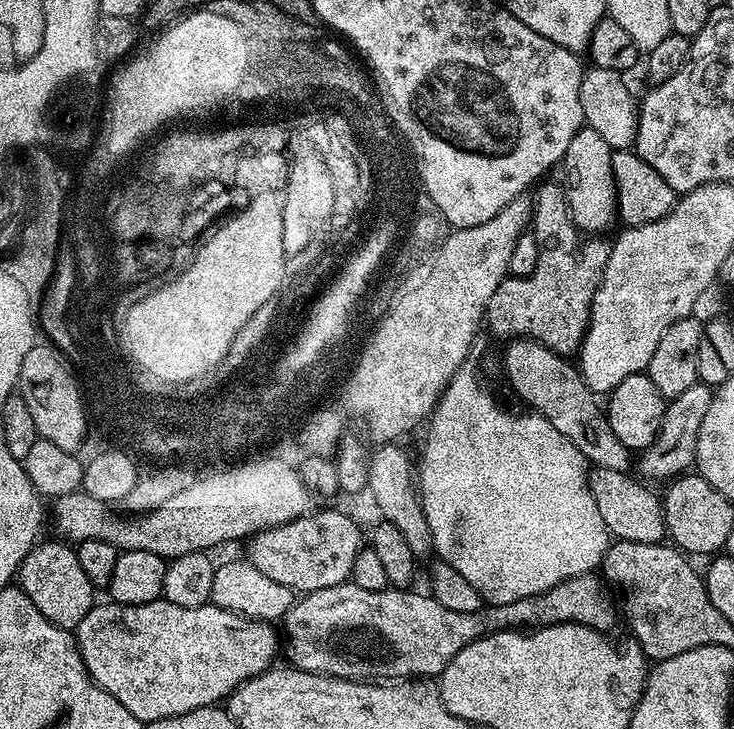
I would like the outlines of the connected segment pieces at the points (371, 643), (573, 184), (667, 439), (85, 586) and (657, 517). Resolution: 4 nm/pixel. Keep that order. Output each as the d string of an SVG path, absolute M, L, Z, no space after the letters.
M596 574L574 576L538 596L522 598L521 601L513 604L488 604L487 606L481 606L477 612L462 614L459 610L446 610L446 606L442 606L442 602L438 602L430 594L424 593L423 596L420 592L412 592L413 590L391 586L383 588L381 592L378 590L362 590L362 586L345 582L338 586L326 586L326 590L314 590L313 592L303 593L290 606L290 610L282 618L282 625L284 624L284 632L282 628L282 648L283 651L284 648L288 651L287 663L291 667L301 668L304 672L309 672L310 674L322 674L323 676L333 676L343 680L359 680L361 682L391 682L409 678L436 678L444 671L444 667L452 661L454 654L458 654L458 650L470 646L470 642L480 640L483 636L491 636L493 632L506 632L513 626L527 626L529 629L535 630L546 628L549 624L585 624L591 628L600 628L602 624L600 620L604 620L608 616L608 600L600 593L600 584L602 585L601 577Z
M581 126L574 138L570 138L570 146L566 146L566 154L562 161L564 196L568 200L568 213L572 215L572 221L585 234L607 233L607 228L612 223L617 223L613 151L614 149L598 135L598 130L587 126Z
M698 382L690 386L690 390L673 396L667 401L660 433L654 438L651 446L643 449L638 456L638 468L640 464L641 472L639 475L645 481L664 480L663 482L668 482L687 473L695 465L698 430L702 430L702 418L706 418L706 410L710 410L712 394L713 389L709 385Z
M59 539L47 540L37 544L30 550L30 554L26 554L26 558L20 564L18 587L30 598L30 602L34 602L34 606L38 606L38 610L42 610L42 614L46 614L51 624L75 630L82 618L86 618L88 611L94 607L94 589L90 578L86 578L82 571L75 547Z
M593 467L588 474L590 490L595 505L602 514L602 521L616 540L659 544L665 539L664 506L659 495L656 496L635 475L618 470Z

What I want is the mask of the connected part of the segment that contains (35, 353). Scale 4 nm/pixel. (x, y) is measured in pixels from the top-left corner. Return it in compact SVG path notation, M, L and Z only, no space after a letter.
M37 342L26 353L26 358L22 358L18 385L18 394L26 398L26 406L30 406L37 437L54 442L54 446L62 446L62 450L67 452L79 449L90 425L90 419L80 413L82 389L77 377L72 377L72 374L73 369L65 363L61 353L51 343Z

